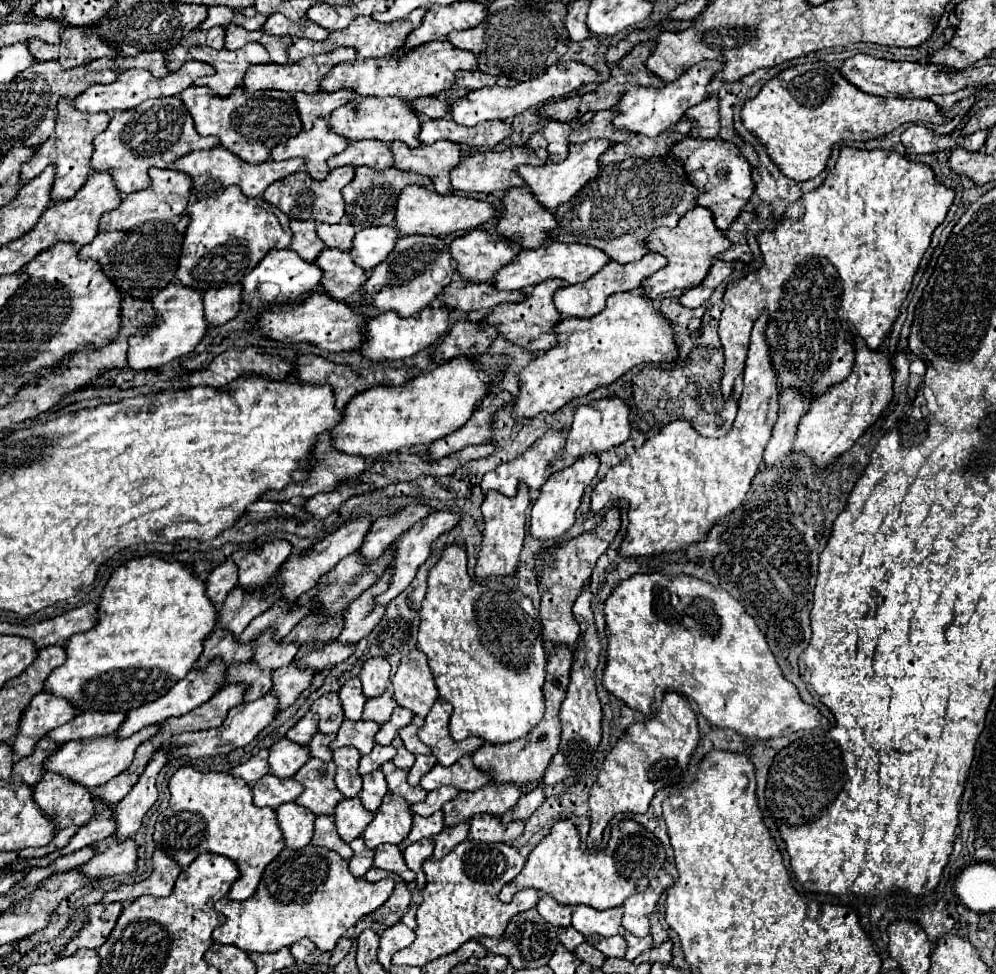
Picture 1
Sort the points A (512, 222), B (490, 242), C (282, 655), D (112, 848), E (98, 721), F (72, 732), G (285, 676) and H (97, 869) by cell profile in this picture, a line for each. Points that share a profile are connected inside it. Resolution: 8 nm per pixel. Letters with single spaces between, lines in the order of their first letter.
A
B
C
D H
E F
G

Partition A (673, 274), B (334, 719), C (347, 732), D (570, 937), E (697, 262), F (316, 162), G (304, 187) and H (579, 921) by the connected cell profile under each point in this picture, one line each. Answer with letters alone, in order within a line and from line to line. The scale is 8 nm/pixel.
A E
B
C
D
F
G
H

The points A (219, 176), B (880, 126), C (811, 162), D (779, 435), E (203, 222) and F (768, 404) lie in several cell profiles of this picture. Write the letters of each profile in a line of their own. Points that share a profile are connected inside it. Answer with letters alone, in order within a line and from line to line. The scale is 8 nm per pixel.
A
B C
D
E
F

